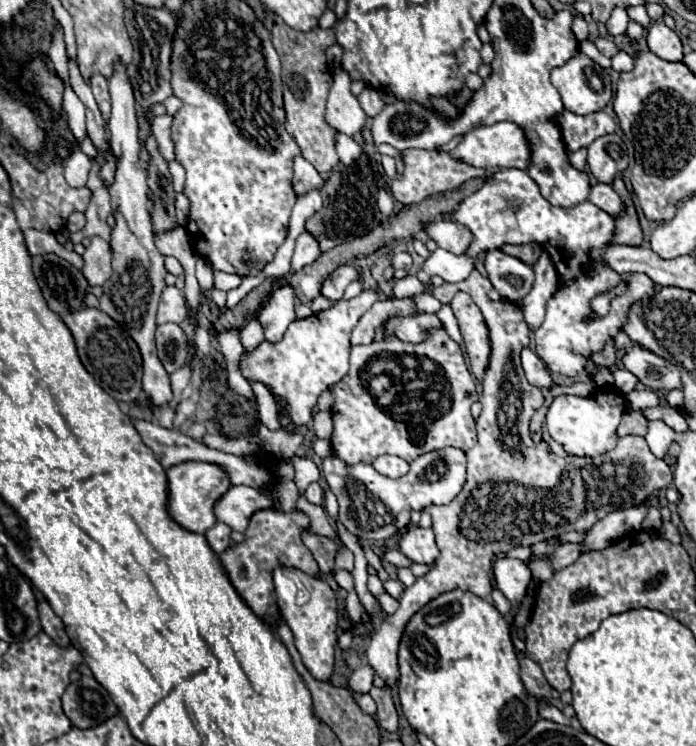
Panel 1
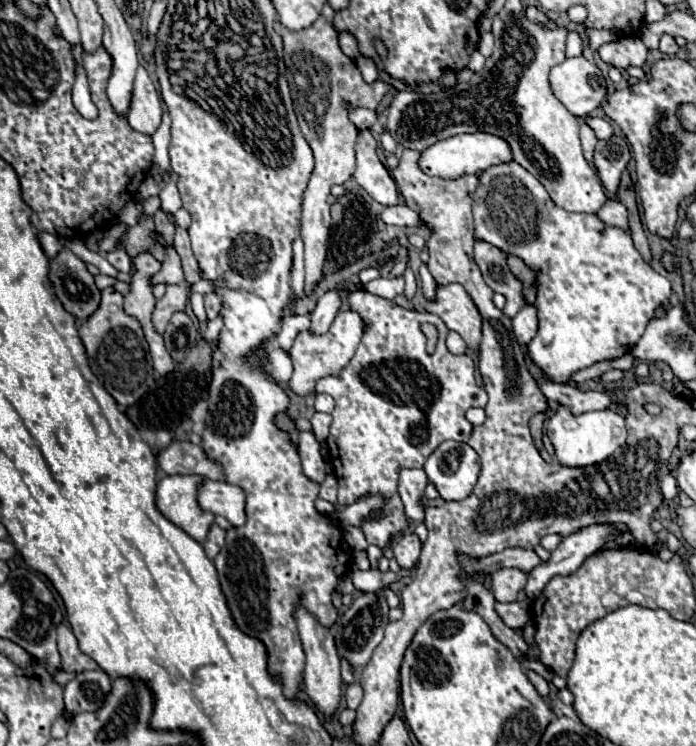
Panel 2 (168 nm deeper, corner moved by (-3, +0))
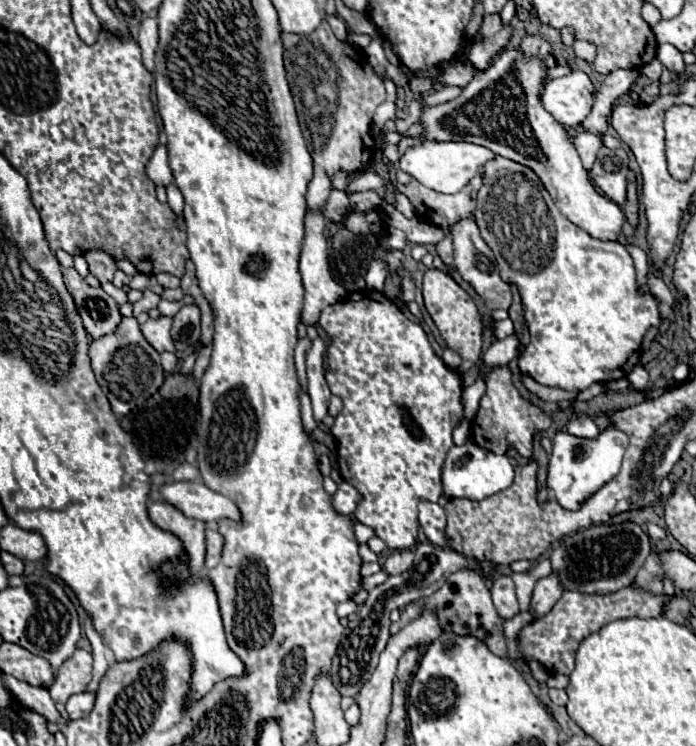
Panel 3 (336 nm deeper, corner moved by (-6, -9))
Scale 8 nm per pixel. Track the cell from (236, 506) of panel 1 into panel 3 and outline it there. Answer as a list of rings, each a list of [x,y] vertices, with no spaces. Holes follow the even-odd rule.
[[[168,482],[160,486],[160,494],[188,518],[202,522],[220,518],[240,520],[238,506],[230,498],[206,488],[202,482]]]

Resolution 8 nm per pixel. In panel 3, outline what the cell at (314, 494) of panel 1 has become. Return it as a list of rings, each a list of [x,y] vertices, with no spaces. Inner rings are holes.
[[[342,482],[342,484],[338,486],[338,492],[336,492],[334,498],[332,498],[332,504],[334,504],[334,508],[336,508],[338,512],[342,512],[342,514],[346,514],[346,516],[352,516],[360,500],[362,500],[362,496],[358,494],[358,490],[356,490],[352,484]]]

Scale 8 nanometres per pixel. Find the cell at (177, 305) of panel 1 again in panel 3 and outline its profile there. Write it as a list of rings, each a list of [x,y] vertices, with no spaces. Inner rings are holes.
[[[160,316],[158,320],[148,318],[144,324],[140,324],[144,338],[150,342],[150,346],[156,352],[174,352],[170,328],[172,328],[172,318],[168,318],[168,316]]]

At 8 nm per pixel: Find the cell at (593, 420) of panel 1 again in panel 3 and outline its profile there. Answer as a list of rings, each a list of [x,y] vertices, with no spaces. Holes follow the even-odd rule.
[[[606,428],[596,440],[576,438],[568,432],[558,432],[554,438],[554,450],[548,464],[546,486],[552,490],[554,500],[566,510],[578,510],[582,502],[596,494],[606,482],[610,482],[622,464],[622,456],[628,446],[628,436],[616,428]]]

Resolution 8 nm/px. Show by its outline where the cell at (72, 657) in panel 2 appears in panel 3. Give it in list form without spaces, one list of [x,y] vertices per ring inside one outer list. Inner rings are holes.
[[[76,648],[72,658],[68,658],[56,672],[56,680],[50,688],[50,696],[56,702],[56,708],[64,712],[64,704],[70,696],[80,694],[92,680],[92,654]]]

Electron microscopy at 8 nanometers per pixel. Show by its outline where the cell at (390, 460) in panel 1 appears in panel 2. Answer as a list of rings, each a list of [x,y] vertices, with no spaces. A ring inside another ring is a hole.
[[[401,469],[399,471],[399,495],[405,507],[405,515],[413,521],[423,521],[423,507],[415,505],[423,495],[427,477],[423,469]]]

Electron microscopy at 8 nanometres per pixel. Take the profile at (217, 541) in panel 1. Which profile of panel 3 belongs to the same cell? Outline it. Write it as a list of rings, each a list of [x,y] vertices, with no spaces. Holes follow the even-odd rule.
[[[206,530],[206,568],[214,568],[222,556],[224,538],[216,530]]]

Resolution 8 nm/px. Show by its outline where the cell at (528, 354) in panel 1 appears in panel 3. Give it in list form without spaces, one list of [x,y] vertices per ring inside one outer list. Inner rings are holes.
[[[578,416],[576,420],[570,420],[568,432],[578,438],[598,438],[598,428],[588,416]]]

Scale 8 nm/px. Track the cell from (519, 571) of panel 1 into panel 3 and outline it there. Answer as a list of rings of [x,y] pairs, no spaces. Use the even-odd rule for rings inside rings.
[[[496,576],[492,584],[492,602],[496,606],[496,612],[502,620],[512,618],[518,614],[518,600],[514,592],[514,582],[510,576]]]

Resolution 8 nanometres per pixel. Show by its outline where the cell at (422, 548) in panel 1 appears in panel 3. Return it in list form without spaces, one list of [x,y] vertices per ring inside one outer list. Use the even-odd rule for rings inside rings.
[[[396,550],[396,552],[392,552],[392,554],[386,558],[382,570],[384,570],[386,574],[390,574],[390,576],[392,576],[392,574],[406,572],[406,570],[412,566],[412,558],[414,558],[414,554],[412,554],[410,550]]]

